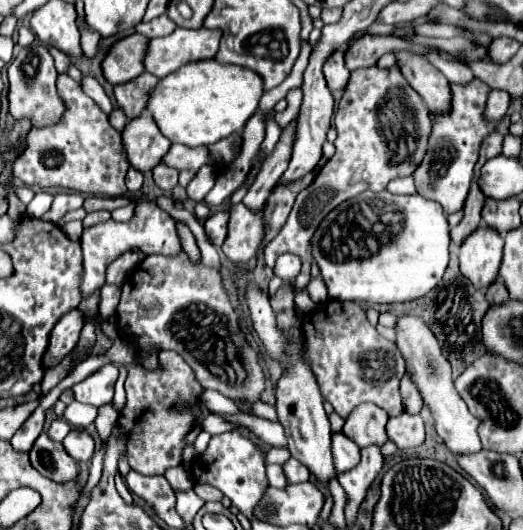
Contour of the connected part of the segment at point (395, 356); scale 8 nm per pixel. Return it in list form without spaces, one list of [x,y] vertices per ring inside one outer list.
[[[326,300],[318,308],[302,316],[302,358],[310,364],[320,384],[322,396],[334,406],[336,414],[348,418],[348,414],[364,404],[372,402],[386,410],[390,416],[402,414],[402,398],[398,392],[400,378],[406,374],[404,358],[394,342],[382,338],[368,322],[364,306],[360,302]]]

